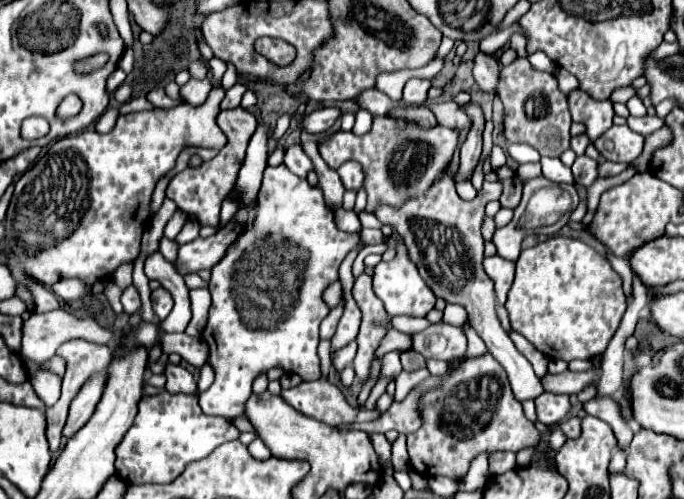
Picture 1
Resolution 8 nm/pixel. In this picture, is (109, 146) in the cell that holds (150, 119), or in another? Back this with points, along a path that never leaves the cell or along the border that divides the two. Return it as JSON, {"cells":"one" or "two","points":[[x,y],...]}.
{"cells":"one","points":[[146,138],[129,146]]}

